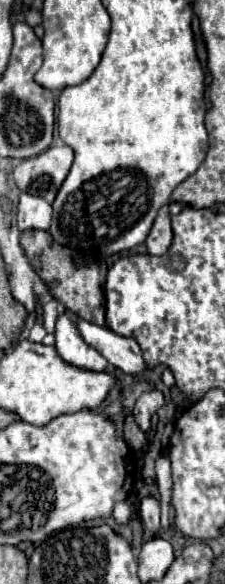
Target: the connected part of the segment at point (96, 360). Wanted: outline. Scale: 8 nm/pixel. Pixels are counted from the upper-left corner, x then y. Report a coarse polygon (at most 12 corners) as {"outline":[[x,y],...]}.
{"outline":[[69,309],[57,317],[55,347],[67,363],[91,371],[107,359],[83,341]]}

